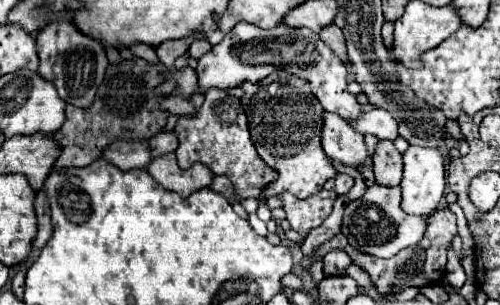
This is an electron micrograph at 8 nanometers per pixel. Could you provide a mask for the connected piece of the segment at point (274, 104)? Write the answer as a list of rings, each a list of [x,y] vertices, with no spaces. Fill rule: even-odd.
[[[288,75],[286,83],[244,83],[242,107],[248,115],[248,127],[252,133],[254,147],[262,161],[278,173],[278,179],[262,189],[264,199],[290,191],[298,199],[316,195],[322,185],[336,175],[330,159],[322,151],[322,105],[312,95],[308,83],[296,75]]]

